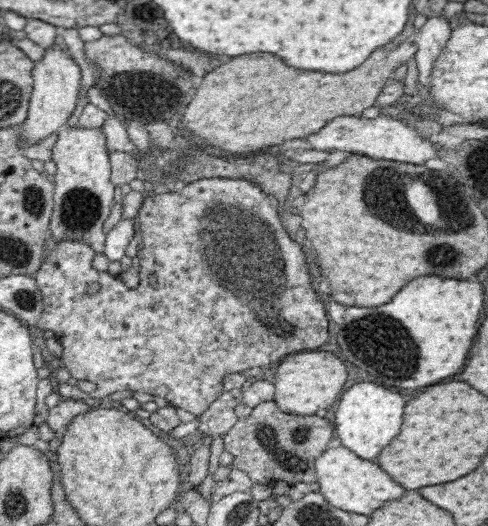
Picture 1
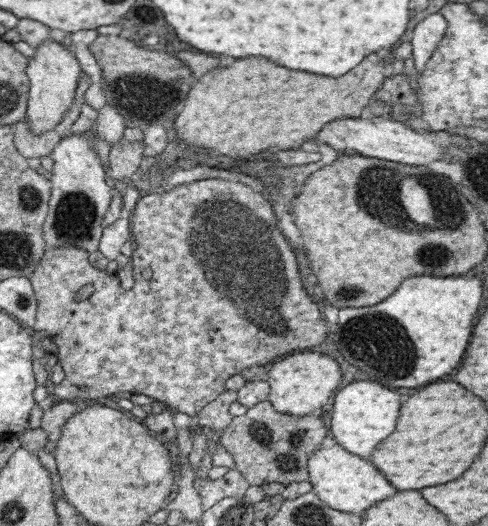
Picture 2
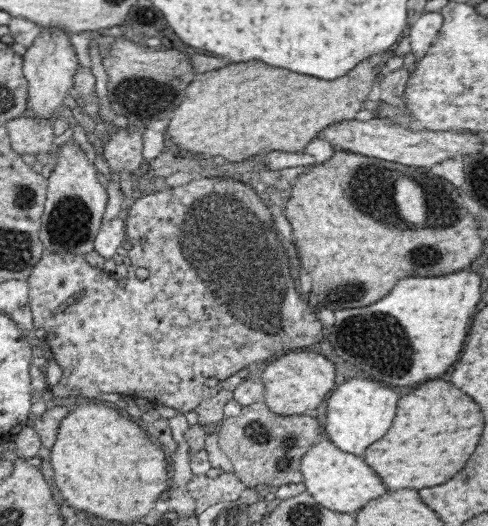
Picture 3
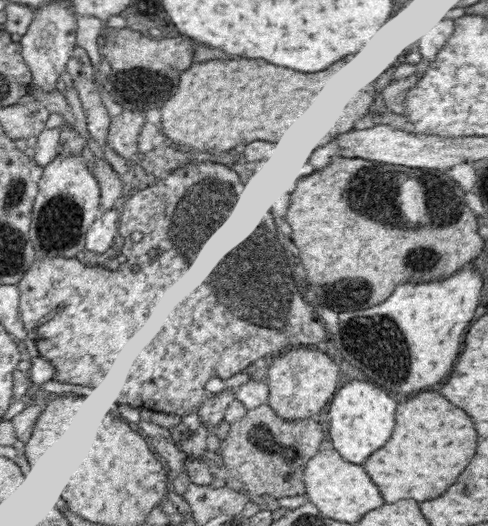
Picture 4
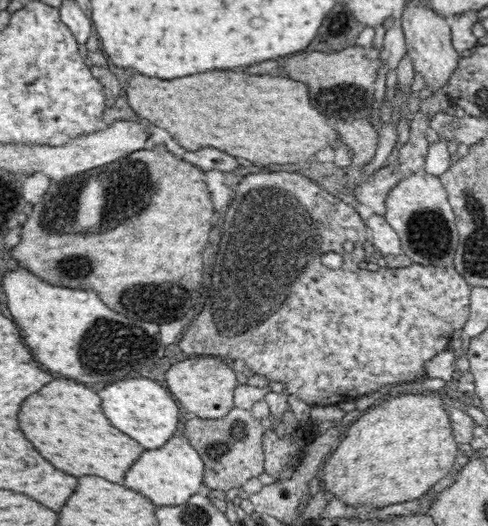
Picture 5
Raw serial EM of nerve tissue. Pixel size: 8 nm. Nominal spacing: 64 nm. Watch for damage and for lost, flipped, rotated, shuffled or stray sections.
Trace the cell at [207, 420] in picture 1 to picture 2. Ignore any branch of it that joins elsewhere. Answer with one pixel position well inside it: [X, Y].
[216, 416]

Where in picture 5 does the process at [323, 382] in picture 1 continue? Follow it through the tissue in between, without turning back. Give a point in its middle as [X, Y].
[205, 389]

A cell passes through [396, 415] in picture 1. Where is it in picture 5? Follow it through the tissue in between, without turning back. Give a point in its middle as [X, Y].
[142, 409]

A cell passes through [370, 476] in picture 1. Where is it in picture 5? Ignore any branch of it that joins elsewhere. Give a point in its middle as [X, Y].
[168, 478]

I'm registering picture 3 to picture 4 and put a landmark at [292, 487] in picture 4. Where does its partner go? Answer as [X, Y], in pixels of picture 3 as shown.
[282, 477]

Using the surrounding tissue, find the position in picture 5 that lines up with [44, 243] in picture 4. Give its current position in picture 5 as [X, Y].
[438, 247]

